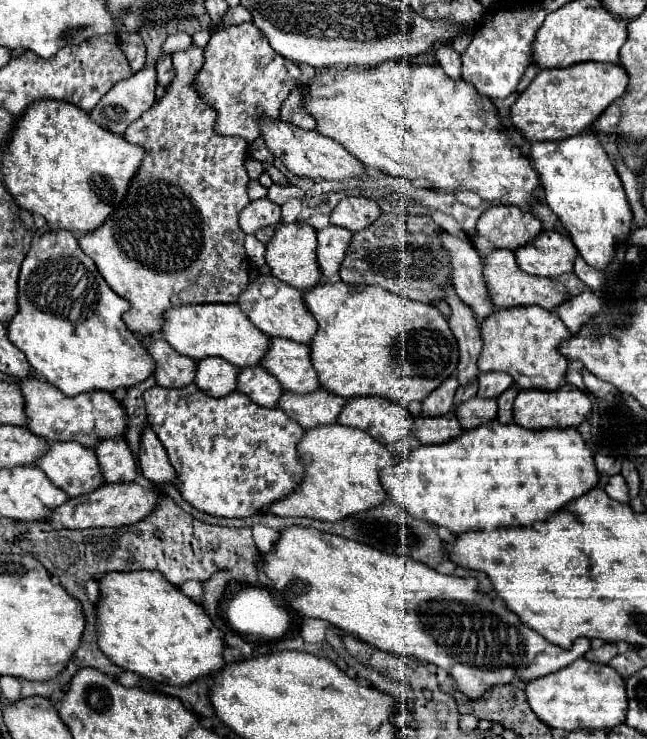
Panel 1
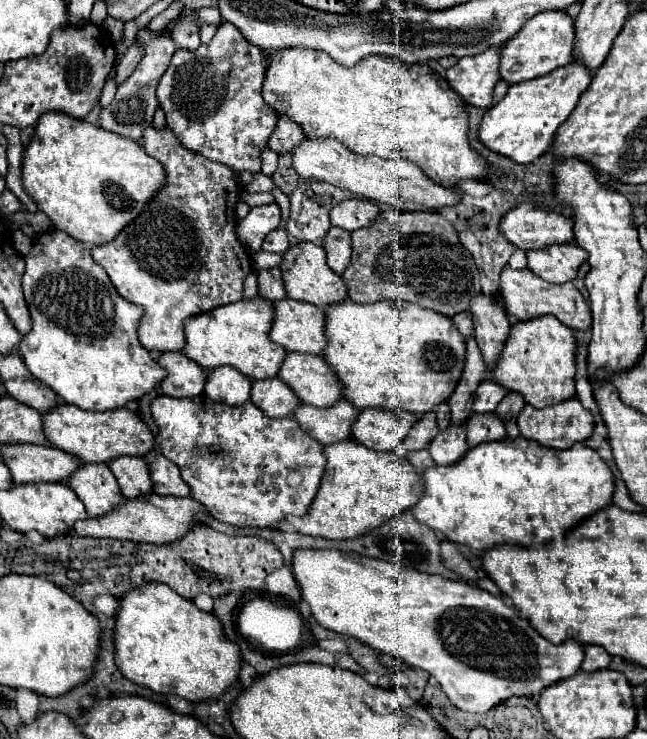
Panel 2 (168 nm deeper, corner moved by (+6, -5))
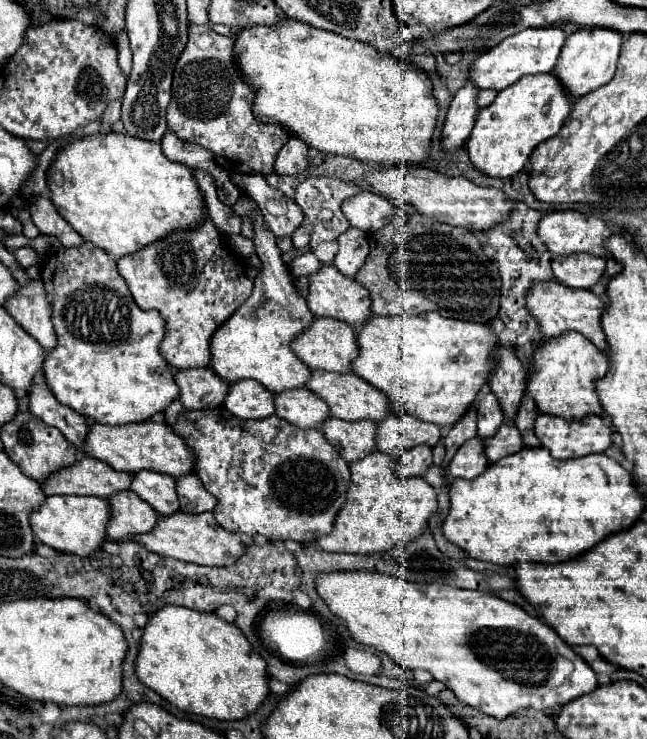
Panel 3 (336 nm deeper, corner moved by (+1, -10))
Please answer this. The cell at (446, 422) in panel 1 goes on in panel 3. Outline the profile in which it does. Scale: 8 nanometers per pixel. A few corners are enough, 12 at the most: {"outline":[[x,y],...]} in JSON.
{"outline":[[482,438],[452,458],[452,478],[472,480],[488,468]]}

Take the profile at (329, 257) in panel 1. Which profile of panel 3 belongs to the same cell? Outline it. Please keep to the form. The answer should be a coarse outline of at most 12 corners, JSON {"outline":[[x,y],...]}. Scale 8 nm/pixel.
{"outline":[[348,228],[338,238],[334,266],[354,278],[368,256],[368,236]]}

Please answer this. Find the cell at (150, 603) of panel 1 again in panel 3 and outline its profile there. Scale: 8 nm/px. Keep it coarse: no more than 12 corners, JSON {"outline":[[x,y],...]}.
{"outline":[[164,606],[136,670],[178,710],[242,720],[266,660],[212,612]]}

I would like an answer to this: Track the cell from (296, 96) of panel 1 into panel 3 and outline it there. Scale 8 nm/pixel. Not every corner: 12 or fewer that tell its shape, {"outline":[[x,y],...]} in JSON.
{"outline":[[292,136],[280,150],[274,172],[300,174],[308,146]]}

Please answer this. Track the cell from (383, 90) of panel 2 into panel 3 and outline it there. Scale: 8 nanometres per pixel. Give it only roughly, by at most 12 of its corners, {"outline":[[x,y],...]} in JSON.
{"outline":[[288,16],[242,28],[254,116],[320,152],[428,158],[422,70]]}

